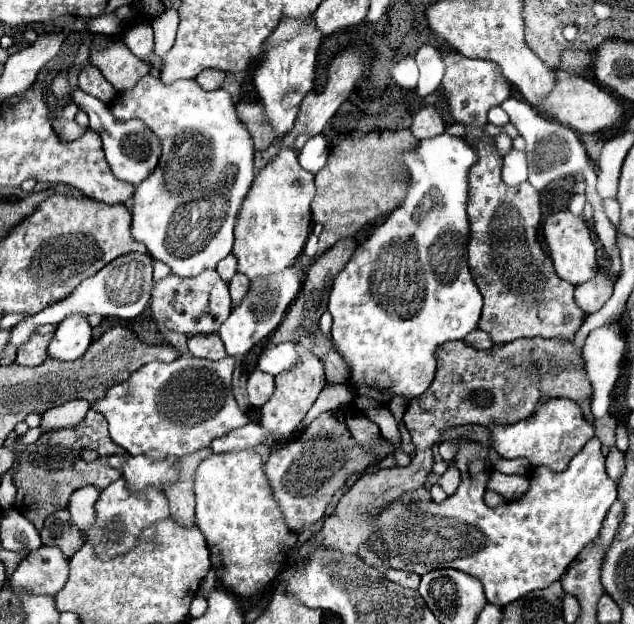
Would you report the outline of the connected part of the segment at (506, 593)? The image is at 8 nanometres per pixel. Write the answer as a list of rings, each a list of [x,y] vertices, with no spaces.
[[[594,436],[586,442],[586,446],[572,458],[570,466],[564,472],[550,472],[548,468],[534,468],[530,474],[530,488],[514,502],[506,502],[498,508],[490,508],[482,500],[482,476],[474,476],[474,468],[484,466],[484,452],[488,452],[488,444],[474,442],[470,438],[454,438],[446,440],[457,444],[458,452],[454,464],[458,466],[462,478],[456,494],[448,496],[440,506],[430,502],[416,502],[404,506],[402,500],[396,500],[384,508],[384,512],[376,520],[376,532],[380,532],[384,546],[390,552],[388,566],[400,568],[416,574],[426,574],[436,568],[456,568],[474,578],[478,578],[484,586],[490,604],[504,608],[506,604],[522,598],[532,590],[548,588],[552,582],[560,580],[566,572],[568,564],[576,558],[576,554],[596,538],[606,518],[606,512],[616,500],[616,482],[604,470],[604,456],[600,450],[600,440]]]

